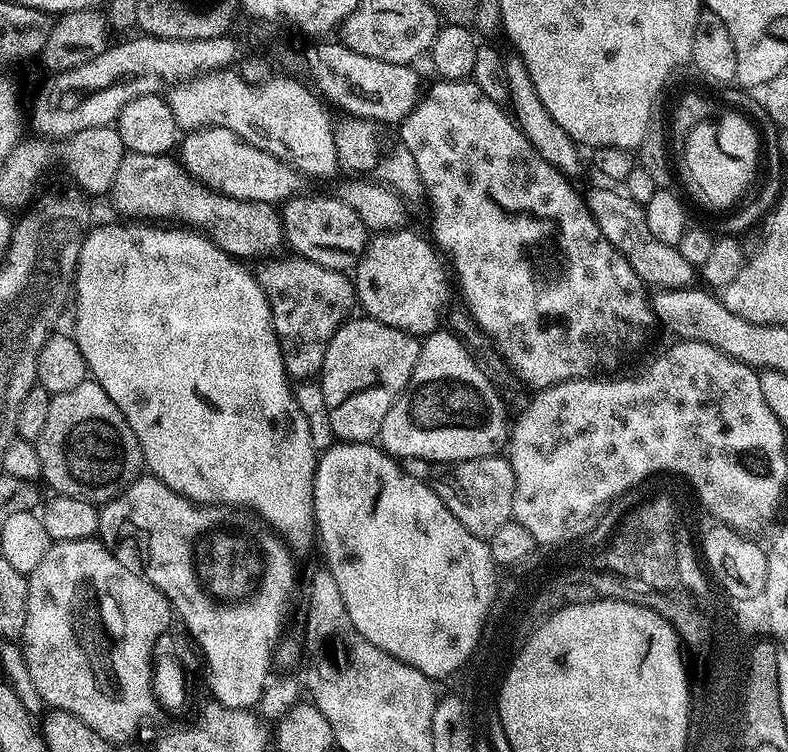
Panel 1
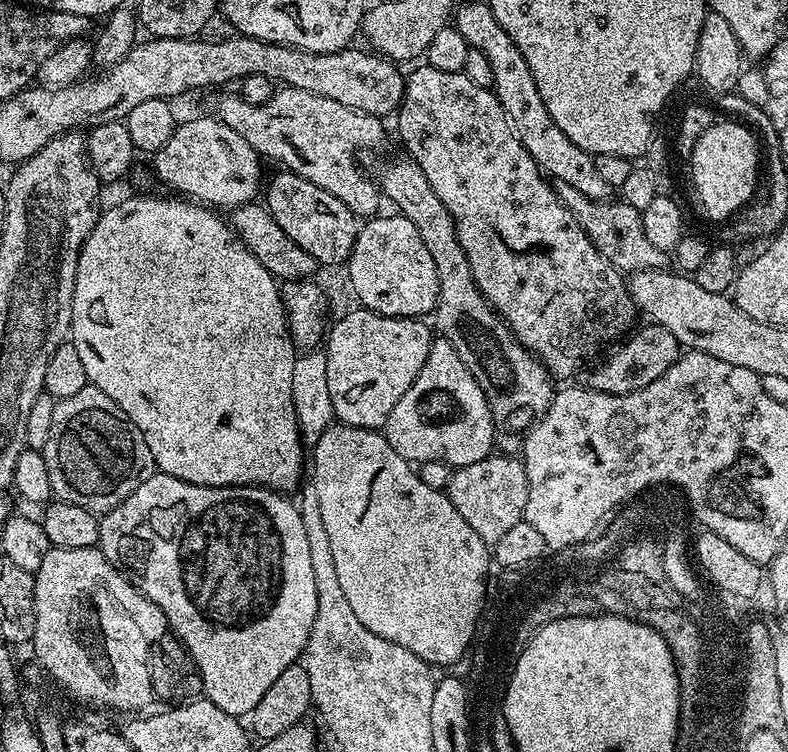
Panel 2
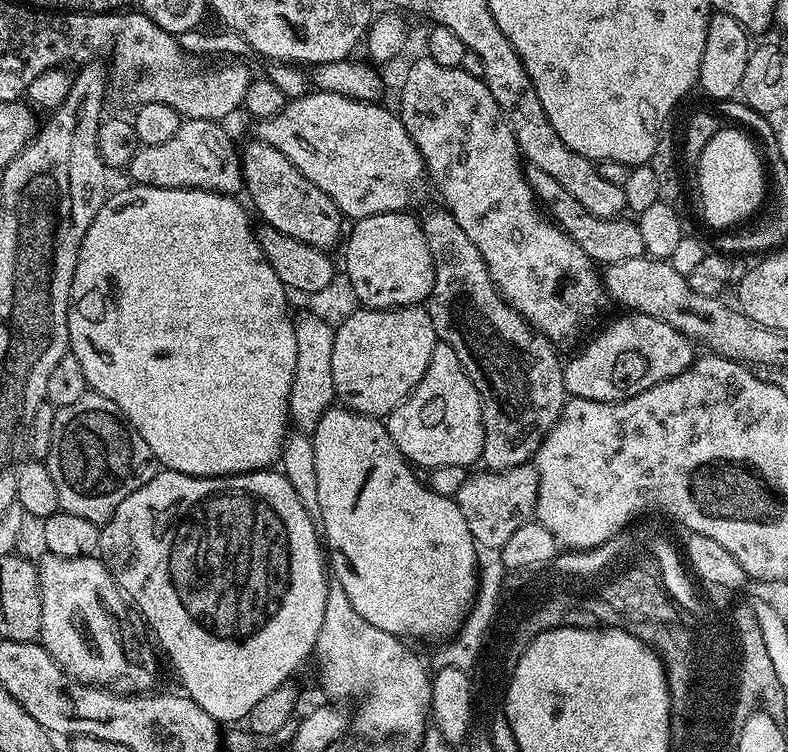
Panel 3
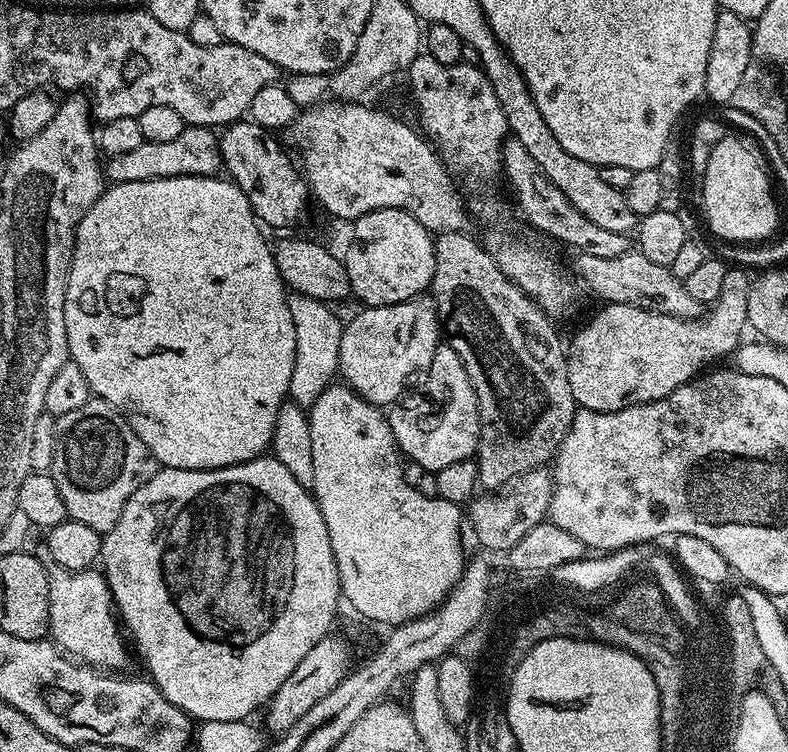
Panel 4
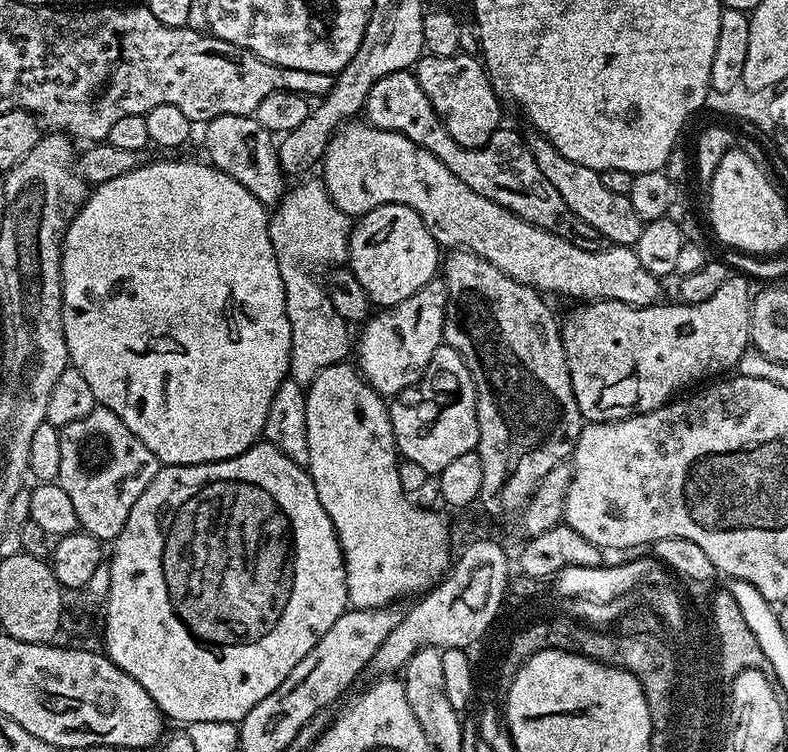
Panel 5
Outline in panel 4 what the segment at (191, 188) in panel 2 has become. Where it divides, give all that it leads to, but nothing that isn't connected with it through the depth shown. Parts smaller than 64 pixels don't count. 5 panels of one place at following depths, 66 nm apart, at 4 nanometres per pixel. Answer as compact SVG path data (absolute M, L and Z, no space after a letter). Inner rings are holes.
M185 126L182 134L171 142L150 142L129 150L127 154L107 157L103 165L105 177L112 184L126 182L146 182L154 178L174 178L175 176L215 176L221 171L220 141L217 133L210 128Z

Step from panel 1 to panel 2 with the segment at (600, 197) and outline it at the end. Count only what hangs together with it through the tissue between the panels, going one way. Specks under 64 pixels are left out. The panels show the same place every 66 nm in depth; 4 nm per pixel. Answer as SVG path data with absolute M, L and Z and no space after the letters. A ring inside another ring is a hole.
M555 181L556 193L561 202L578 218L578 226L586 230L590 242L601 252L621 272L631 274L642 270L654 270L663 268L666 264L666 254L658 250L658 246L650 243L650 238L646 238L646 230L642 230L641 209L625 204L623 199L612 198L607 200L595 200L586 198L586 194L581 194L579 190L574 190L574 186L566 186L566 182Z

